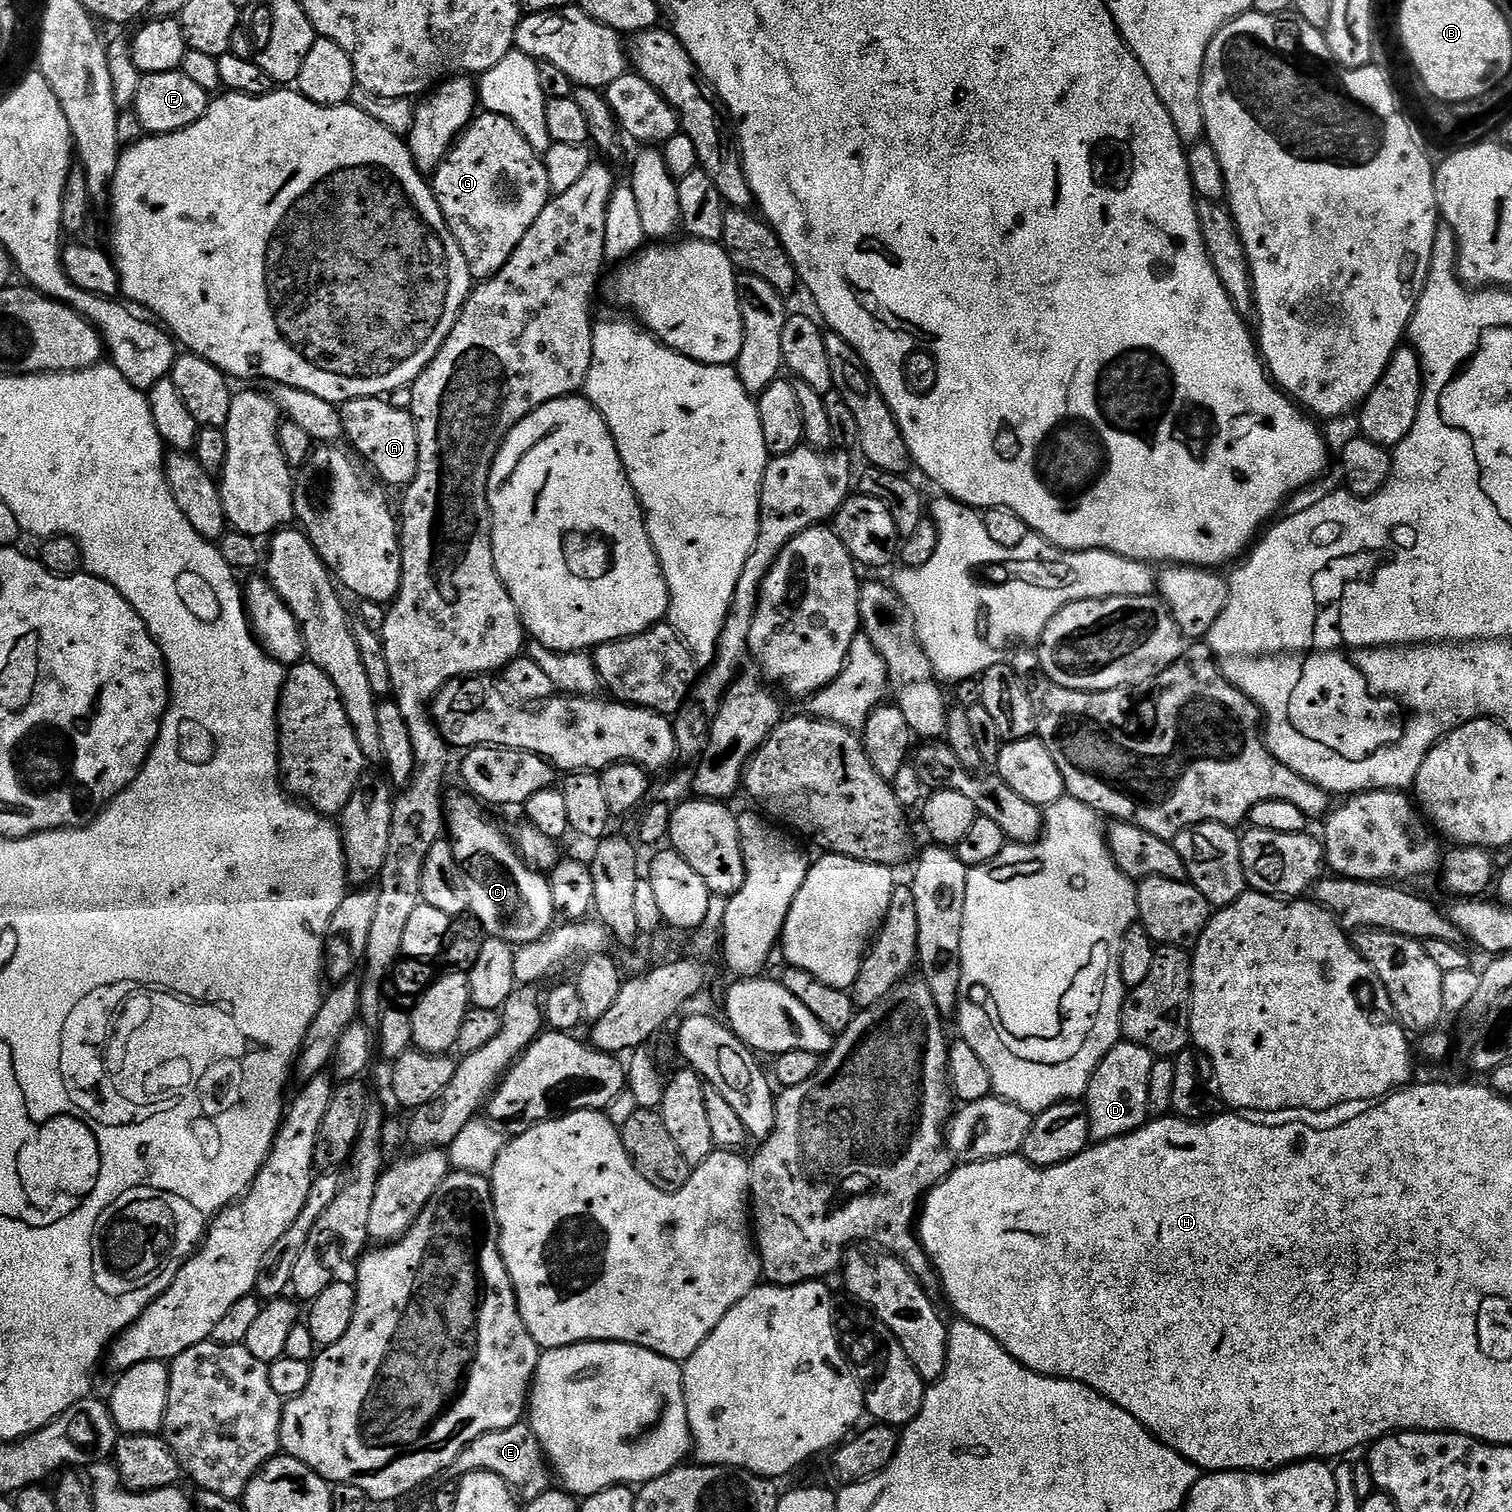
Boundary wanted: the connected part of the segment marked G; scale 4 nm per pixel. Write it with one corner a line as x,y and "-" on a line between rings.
481,111
460,133
456,143
431,173
430,183
446,226
450,234
454,234
462,250
462,258
476,282
489,280
498,274
498,270
502,270
502,266
506,266
518,242
526,238
526,230
534,226
534,218
538,218
547,206
552,192
541,153
532,149
508,118
485,111

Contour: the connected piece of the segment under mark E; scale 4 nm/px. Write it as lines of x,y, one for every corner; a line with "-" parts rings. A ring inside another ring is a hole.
524,1422
510,1426
506,1430
494,1430
490,1434
482,1434
474,1442
470,1442
466,1446
466,1450
462,1450
462,1454
458,1454
458,1458
448,1468
447,1475
459,1478
471,1472
489,1472
494,1474
497,1479
503,1481
524,1502
538,1498
544,1492
549,1491
550,1488
550,1484
548,1484
548,1476
550,1480
550,1465
543,1450
540,1448
540,1443
534,1434
534,1430

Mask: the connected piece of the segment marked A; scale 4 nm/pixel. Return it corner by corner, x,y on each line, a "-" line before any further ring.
363,396
347,400
345,404
339,405
339,410
340,421
344,427
343,439
352,443
351,451
357,457
362,456
390,487
400,490
411,484
418,470
418,430
411,411
397,410
395,406
391,405
388,398
378,396

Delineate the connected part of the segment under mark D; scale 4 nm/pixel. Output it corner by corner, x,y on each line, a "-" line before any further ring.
1121,1042
1114,1045
1110,1054
1094,1070
1088,1083
1086,1107
1092,1140
1103,1142
1125,1136
1144,1127
1149,1119
1150,1070
1153,1055
1137,1044

